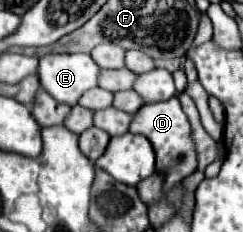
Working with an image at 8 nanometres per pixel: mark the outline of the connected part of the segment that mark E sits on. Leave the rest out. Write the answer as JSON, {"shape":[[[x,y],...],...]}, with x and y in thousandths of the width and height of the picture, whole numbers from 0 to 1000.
{"shape":[[[313,228],[313,237],[181,237],[156,280],[156,332],[173,375],[247,444],[272,453],[321,453],[321,427],[362,392],[403,375],[403,323],[412,289],[387,272],[387,254],[354,228]]]}

